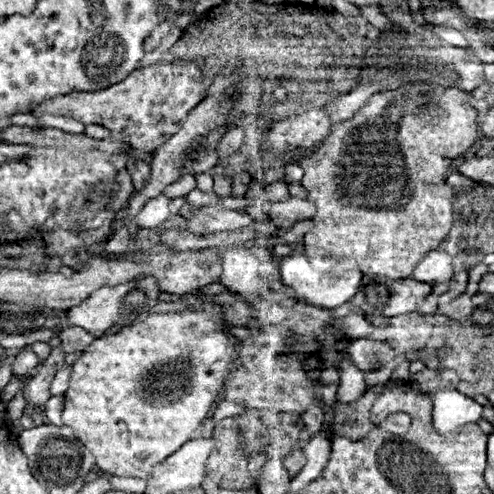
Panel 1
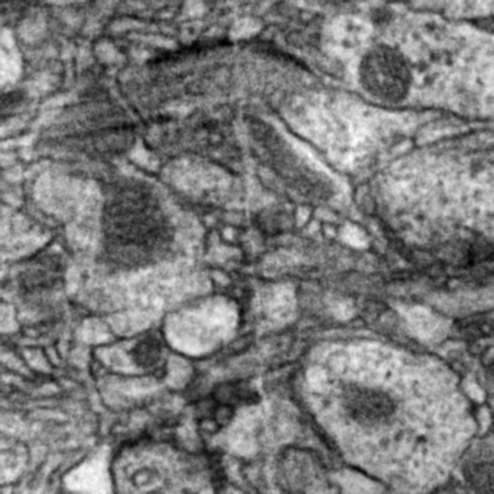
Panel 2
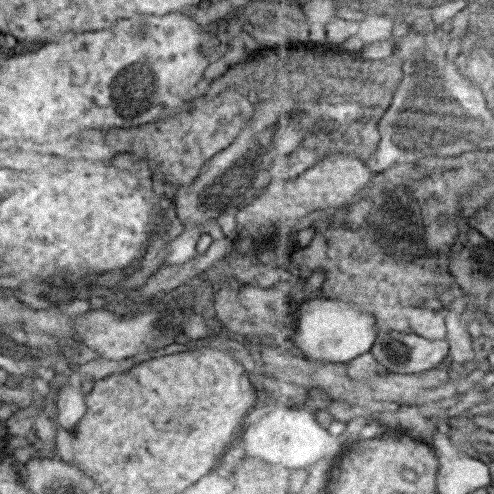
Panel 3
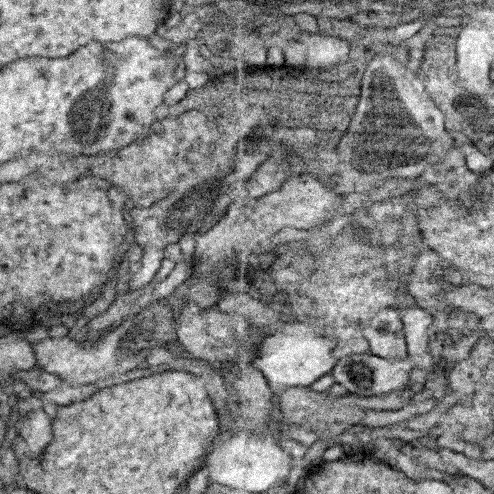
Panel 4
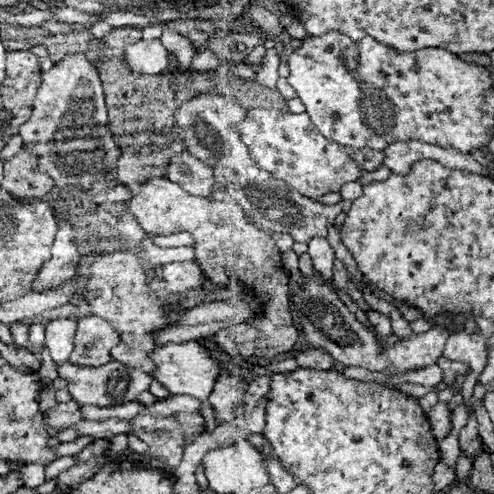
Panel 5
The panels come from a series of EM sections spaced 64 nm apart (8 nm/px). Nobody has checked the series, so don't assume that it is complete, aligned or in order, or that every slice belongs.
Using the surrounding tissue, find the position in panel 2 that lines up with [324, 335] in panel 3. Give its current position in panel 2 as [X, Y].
[215, 331]

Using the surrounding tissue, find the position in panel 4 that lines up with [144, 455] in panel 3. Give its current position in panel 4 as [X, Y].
[107, 481]

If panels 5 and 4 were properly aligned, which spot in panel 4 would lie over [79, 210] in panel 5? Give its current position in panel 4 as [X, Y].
[391, 200]

